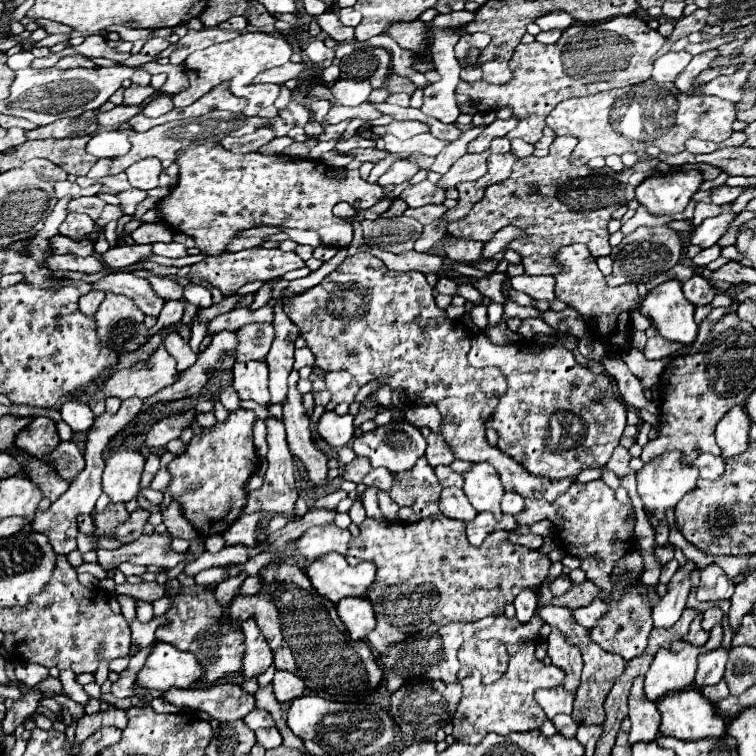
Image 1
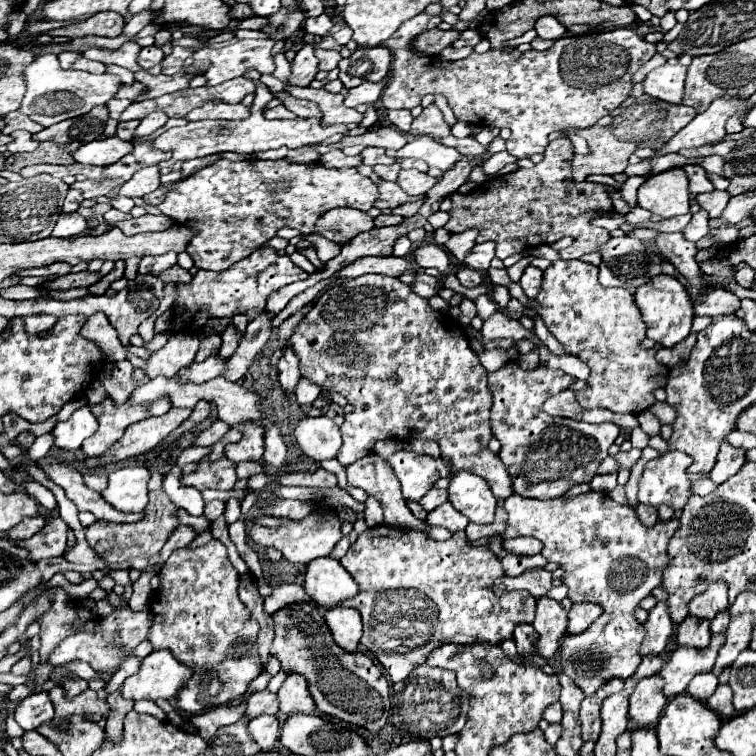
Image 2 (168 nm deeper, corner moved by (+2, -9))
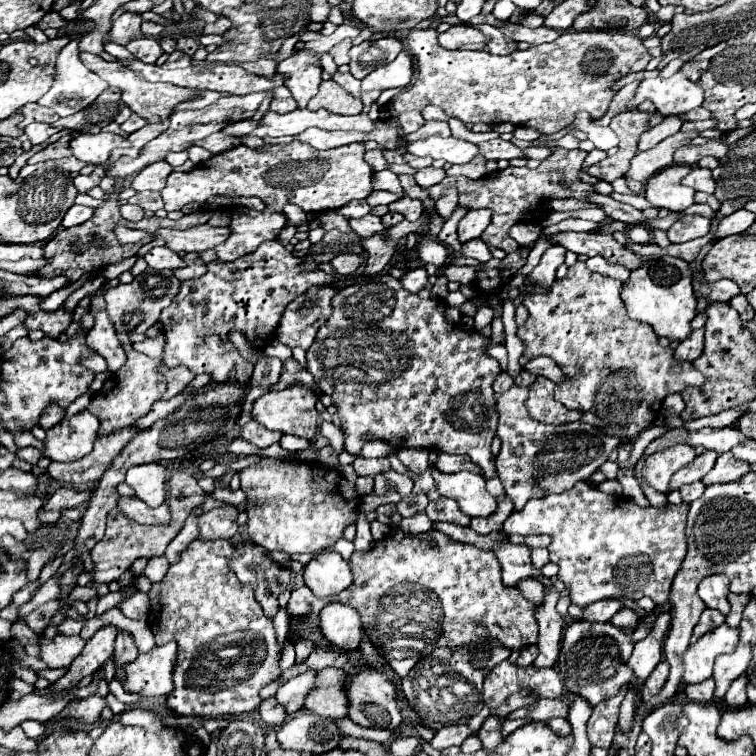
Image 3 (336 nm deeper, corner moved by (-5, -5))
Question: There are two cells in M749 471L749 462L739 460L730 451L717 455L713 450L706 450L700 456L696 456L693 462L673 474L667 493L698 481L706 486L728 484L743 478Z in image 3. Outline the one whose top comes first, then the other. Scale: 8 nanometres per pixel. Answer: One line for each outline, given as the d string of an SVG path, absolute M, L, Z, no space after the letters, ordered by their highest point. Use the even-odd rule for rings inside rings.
M706 450L700 456L696 456L693 462L690 462L690 464L677 470L677 472L673 474L667 493L680 490L681 486L686 486L687 484L692 484L703 479L704 476L713 469L717 458L717 452L713 450Z
M730 451L724 452L718 455L713 469L700 482L703 482L706 486L710 486L710 484L728 484L743 478L749 471L749 462L739 460Z

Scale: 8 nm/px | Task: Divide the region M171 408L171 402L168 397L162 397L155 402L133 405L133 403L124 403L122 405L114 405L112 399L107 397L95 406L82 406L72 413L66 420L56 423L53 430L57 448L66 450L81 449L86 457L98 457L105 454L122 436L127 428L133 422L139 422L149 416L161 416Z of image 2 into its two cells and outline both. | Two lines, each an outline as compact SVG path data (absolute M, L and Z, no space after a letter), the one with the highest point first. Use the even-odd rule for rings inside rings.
M107 397L98 405L91 406L91 412L98 422L97 432L87 438L81 450L86 457L98 457L105 454L122 436L133 422L139 422L149 416L161 416L171 408L168 397L162 397L155 402L133 405L124 403L114 405Z
M89 405L82 406L66 420L56 423L51 431L55 437L54 444L57 448L64 448L68 451L81 449L86 439L97 432L98 425L91 412L91 407Z

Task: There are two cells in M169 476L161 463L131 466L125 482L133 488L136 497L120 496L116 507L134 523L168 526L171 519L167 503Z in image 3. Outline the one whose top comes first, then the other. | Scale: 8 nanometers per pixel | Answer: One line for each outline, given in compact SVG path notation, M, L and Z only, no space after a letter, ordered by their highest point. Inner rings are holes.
M161 463L139 464L128 468L125 482L133 488L136 498L146 502L148 506L155 508L167 502L169 476L170 473Z
M120 496L116 507L121 509L125 516L134 523L161 526L170 524L170 507L167 502L153 508L139 498Z

